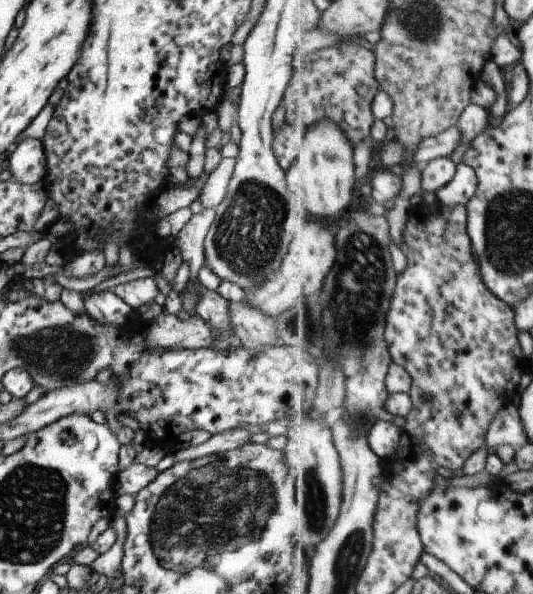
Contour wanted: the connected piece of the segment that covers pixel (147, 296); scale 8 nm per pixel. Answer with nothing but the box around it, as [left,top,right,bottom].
[112,277,158,315]

